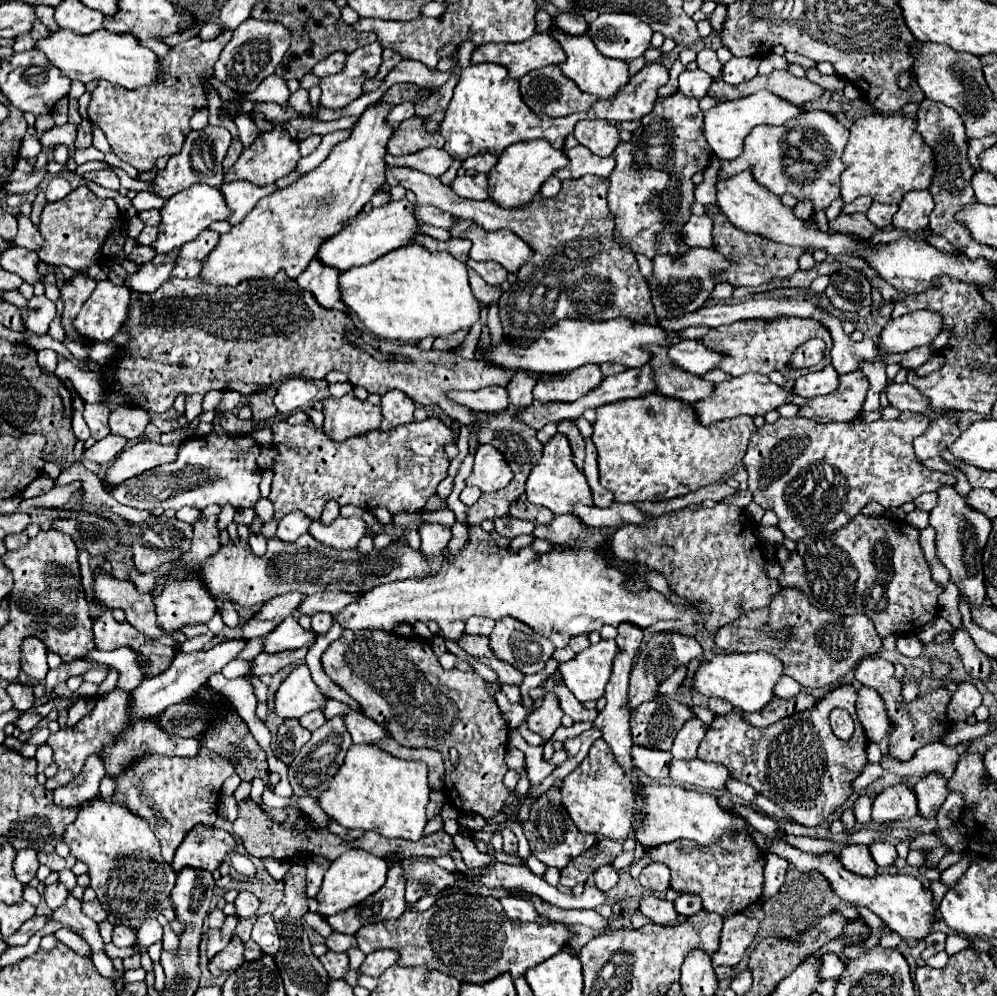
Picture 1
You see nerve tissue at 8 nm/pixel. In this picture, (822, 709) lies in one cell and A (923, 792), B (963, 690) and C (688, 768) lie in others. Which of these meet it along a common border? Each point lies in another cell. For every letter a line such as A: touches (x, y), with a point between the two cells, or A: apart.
A: apart
B: apart
C: touches (716, 764)

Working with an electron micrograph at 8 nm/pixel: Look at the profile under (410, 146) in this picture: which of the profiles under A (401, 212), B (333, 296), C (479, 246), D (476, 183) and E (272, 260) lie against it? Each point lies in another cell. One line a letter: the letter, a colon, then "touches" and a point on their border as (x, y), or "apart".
A: apart
B: apart
C: apart
D: apart
E: touches (387, 141)

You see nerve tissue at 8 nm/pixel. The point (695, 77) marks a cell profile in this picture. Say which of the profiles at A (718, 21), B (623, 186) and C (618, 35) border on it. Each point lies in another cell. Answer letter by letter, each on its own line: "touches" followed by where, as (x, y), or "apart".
A: apart
B: touches (688, 95)
C: apart

